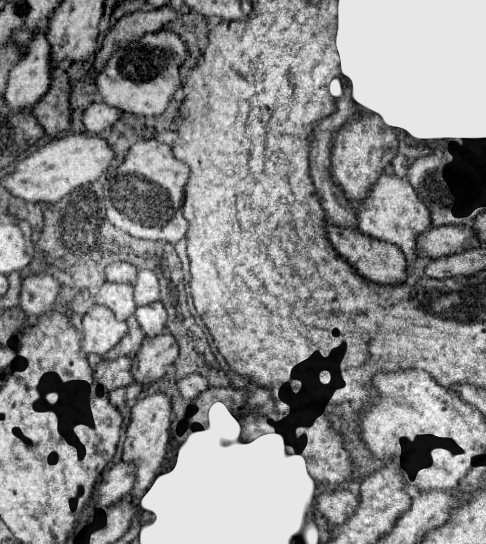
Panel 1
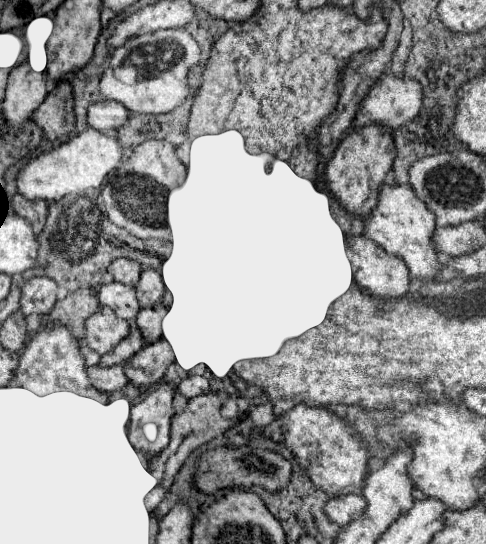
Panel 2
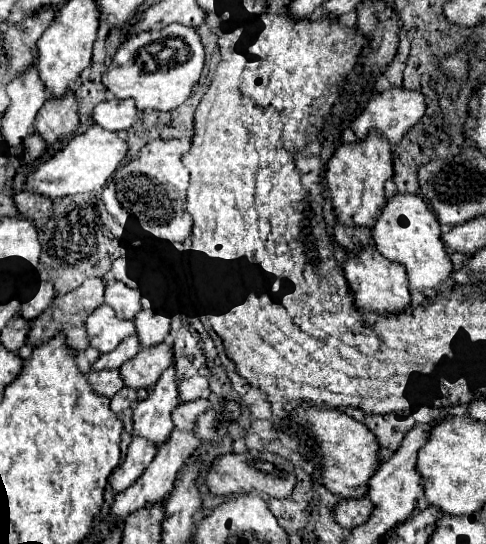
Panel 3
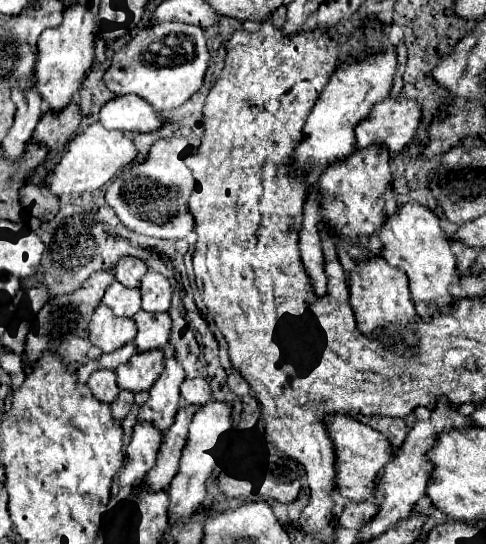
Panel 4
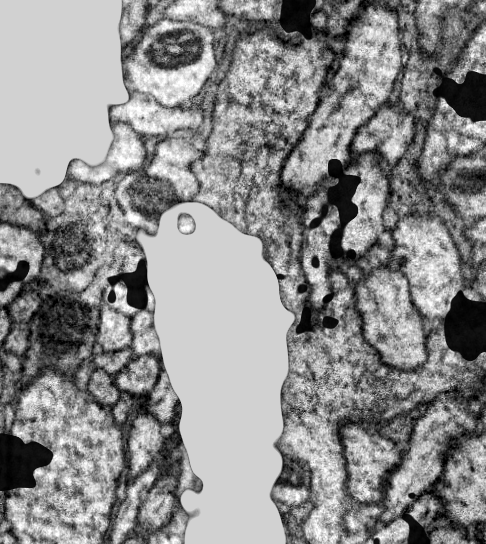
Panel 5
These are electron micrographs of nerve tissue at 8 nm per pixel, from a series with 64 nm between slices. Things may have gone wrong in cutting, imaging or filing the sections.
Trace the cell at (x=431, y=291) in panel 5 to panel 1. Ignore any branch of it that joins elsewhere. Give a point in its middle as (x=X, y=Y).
(x=393, y=215)

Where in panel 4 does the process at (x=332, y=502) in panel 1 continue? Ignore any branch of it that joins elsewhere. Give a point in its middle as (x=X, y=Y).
(x=357, y=515)

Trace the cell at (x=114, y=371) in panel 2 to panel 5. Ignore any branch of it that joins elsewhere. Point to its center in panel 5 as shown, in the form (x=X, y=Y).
(x=101, y=386)

